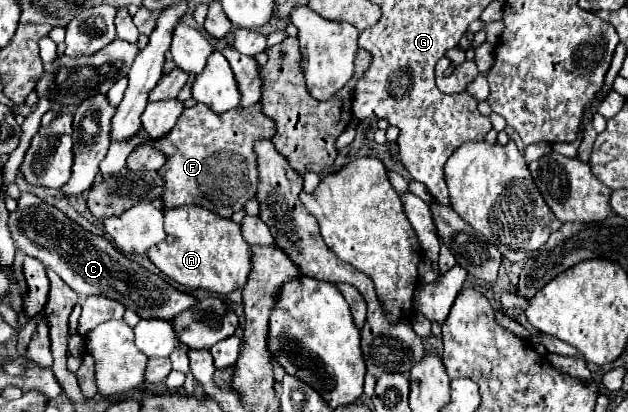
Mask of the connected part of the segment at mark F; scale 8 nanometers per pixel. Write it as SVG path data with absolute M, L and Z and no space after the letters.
M261 102L251 108L233 108L225 114L211 112L205 104L185 108L173 130L155 140L155 148L167 156L165 166L159 170L163 180L167 180L167 190L161 196L165 210L197 204L223 218L231 218L233 212L243 210L243 206L255 198L259 184L255 142L271 140L273 136L275 120L263 114Z

